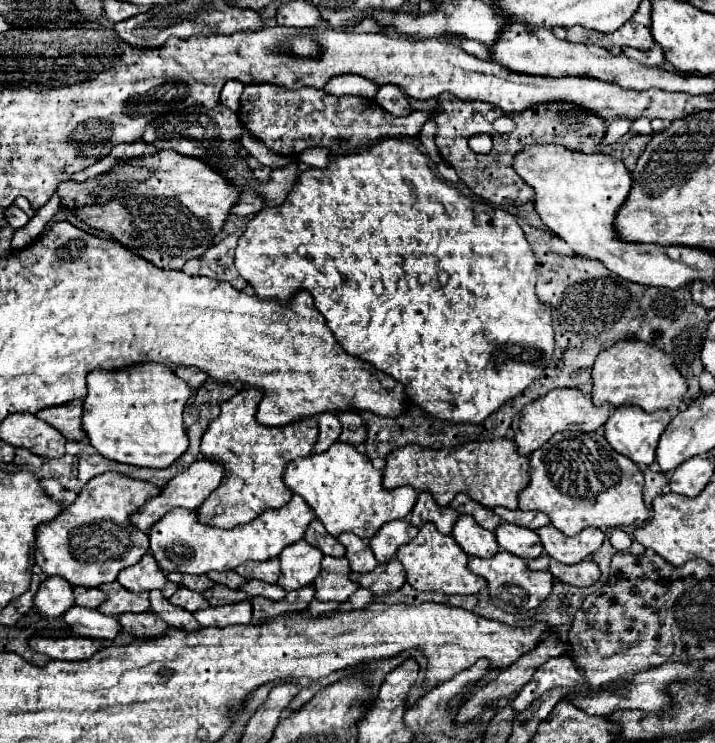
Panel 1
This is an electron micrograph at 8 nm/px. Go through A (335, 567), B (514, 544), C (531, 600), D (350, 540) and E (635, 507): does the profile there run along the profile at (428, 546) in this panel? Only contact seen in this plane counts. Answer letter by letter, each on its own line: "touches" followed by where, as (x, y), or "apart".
A: apart
B: apart
C: touches (475, 573)
D: apart
E: apart

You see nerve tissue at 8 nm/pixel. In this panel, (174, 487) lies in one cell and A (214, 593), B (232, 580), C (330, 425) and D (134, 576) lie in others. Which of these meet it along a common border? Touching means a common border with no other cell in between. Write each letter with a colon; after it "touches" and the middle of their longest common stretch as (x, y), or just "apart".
A: apart
B: apart
C: apart
D: apart

